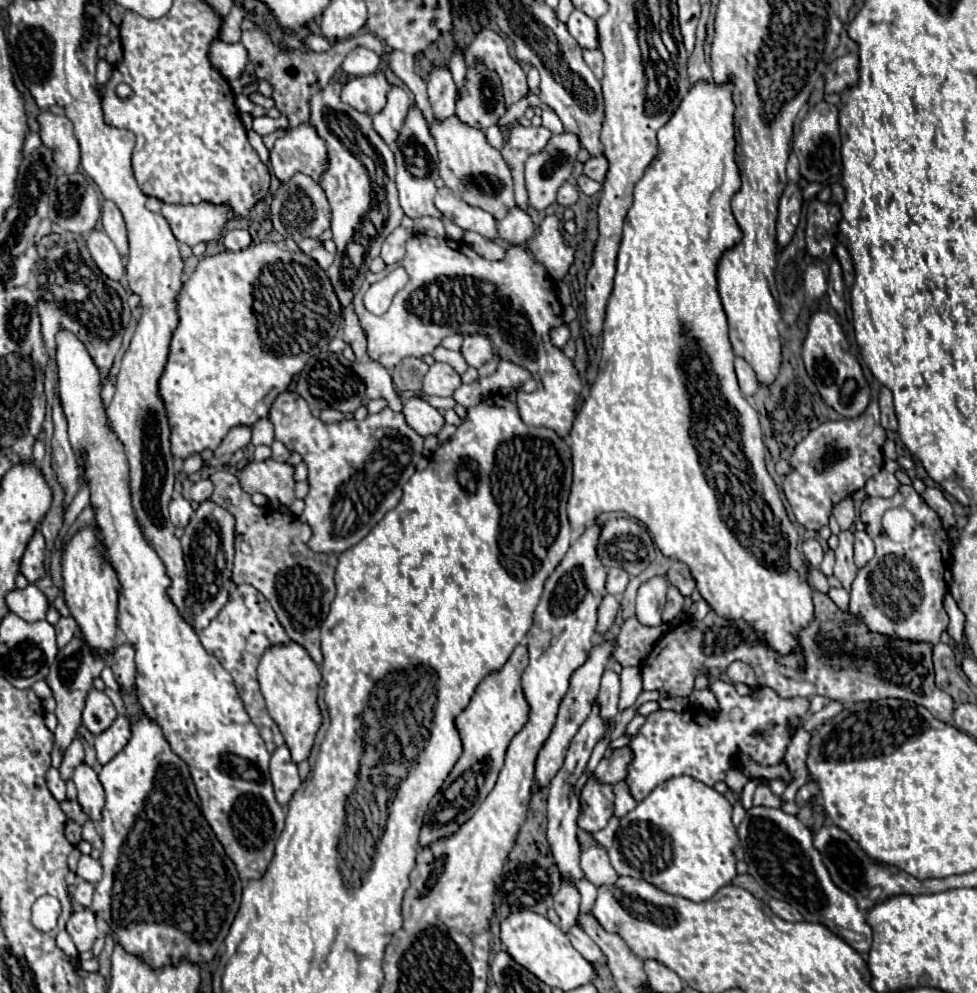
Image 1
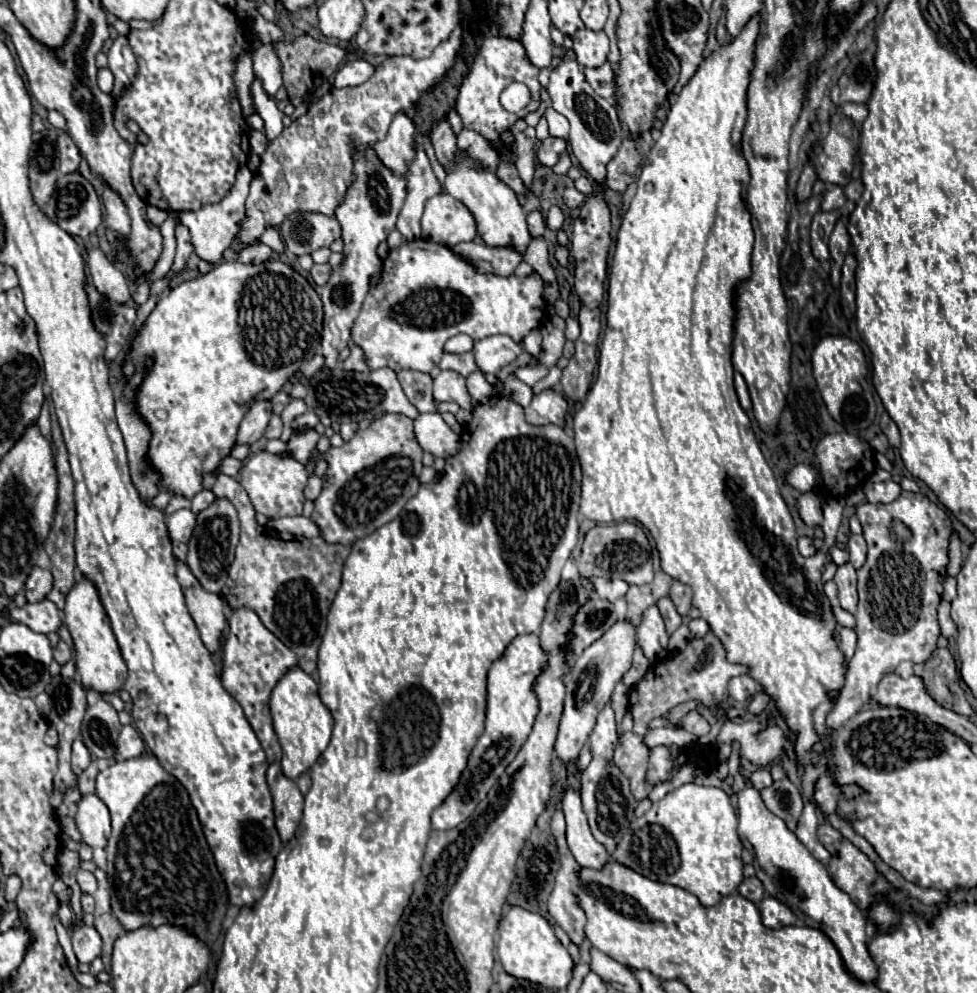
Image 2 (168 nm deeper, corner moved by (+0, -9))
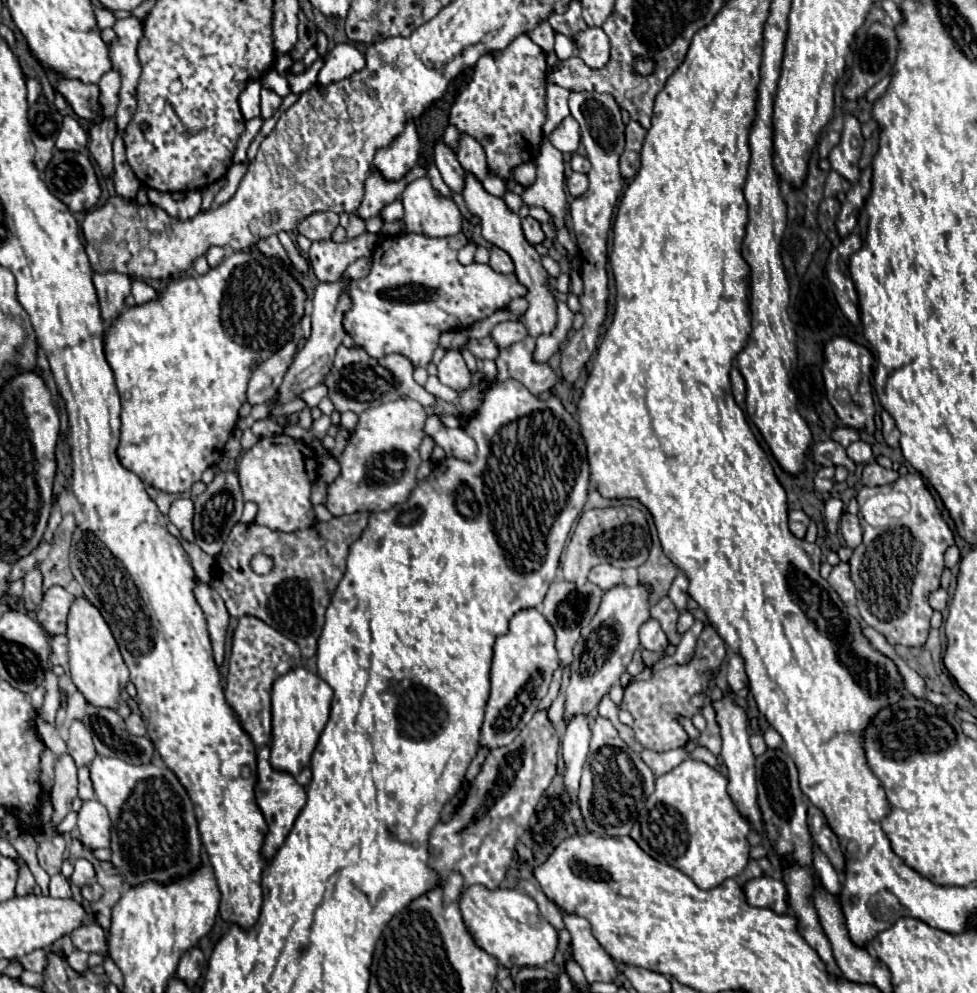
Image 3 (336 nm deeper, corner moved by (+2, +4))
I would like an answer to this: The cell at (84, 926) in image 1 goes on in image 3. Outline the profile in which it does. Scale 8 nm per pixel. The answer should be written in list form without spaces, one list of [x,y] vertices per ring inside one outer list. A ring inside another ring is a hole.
[[[97,922],[81,924],[79,928],[75,928],[71,932],[71,940],[73,940],[77,950],[83,950],[87,954],[91,954],[91,952],[99,952],[101,954],[107,948],[105,932],[101,930],[101,926]]]

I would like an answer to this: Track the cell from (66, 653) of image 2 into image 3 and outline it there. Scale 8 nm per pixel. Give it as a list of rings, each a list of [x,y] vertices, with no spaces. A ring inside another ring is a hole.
[[[65,634],[53,638],[49,660],[51,660],[51,664],[55,664],[55,666],[67,668],[67,666],[65,666],[65,664],[67,664],[67,636],[65,636]]]

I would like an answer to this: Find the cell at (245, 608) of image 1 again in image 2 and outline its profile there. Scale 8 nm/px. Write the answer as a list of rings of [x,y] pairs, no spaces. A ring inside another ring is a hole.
[[[243,607],[233,613],[229,619],[229,635],[225,639],[223,647],[223,687],[229,695],[237,699],[237,703],[243,707],[243,713],[253,727],[269,763],[281,761],[281,747],[277,741],[277,735],[273,731],[273,721],[269,713],[269,695],[275,687],[275,683],[297,665],[295,653],[287,649],[261,621],[251,609]]]

